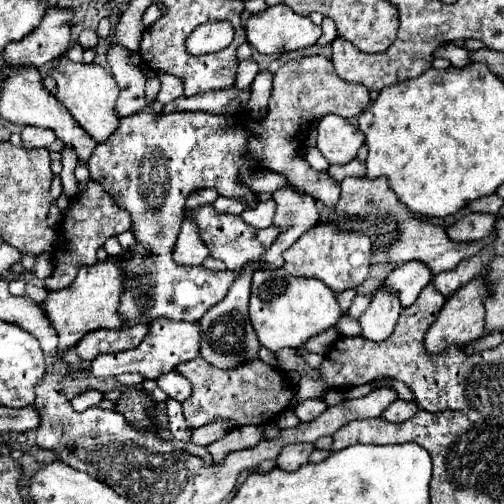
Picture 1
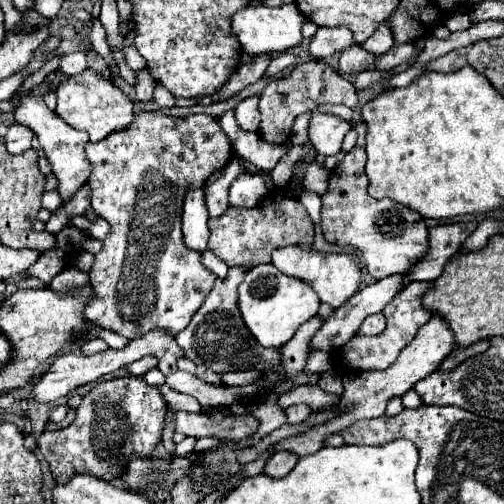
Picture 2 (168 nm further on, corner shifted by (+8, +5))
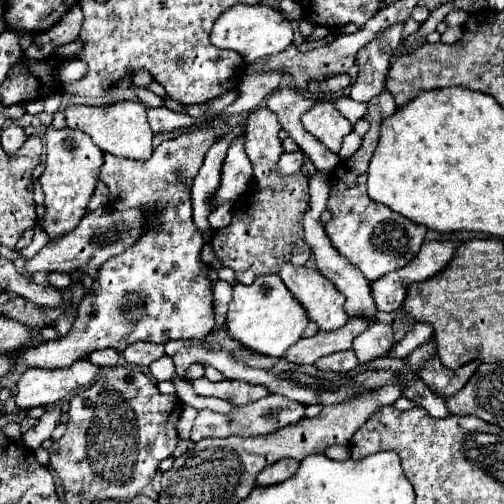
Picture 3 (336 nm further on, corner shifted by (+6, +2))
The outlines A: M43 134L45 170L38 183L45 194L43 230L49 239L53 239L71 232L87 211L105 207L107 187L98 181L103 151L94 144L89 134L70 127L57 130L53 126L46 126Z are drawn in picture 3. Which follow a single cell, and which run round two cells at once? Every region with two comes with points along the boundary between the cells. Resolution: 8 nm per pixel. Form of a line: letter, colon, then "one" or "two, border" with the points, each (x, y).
A: two, border (99, 181), (95, 184), (87, 201), (87, 210)

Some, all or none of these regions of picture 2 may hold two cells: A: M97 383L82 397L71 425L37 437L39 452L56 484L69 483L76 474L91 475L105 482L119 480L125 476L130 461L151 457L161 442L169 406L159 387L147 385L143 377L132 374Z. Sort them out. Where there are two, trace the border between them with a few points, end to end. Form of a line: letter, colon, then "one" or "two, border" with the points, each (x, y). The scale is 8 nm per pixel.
A: one

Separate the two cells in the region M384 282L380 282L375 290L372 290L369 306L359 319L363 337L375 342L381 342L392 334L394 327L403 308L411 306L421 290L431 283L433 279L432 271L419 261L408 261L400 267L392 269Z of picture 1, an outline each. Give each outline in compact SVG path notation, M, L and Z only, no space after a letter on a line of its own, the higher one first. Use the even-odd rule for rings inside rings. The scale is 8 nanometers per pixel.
M414 260L392 269L387 277L385 282L388 288L397 293L397 299L403 308L411 306L421 290L433 279L432 271L423 263Z
M380 282L378 287L372 290L369 306L359 319L363 337L375 342L381 342L381 340L388 338L392 331L394 331L402 310L403 307L400 305L400 300L397 299L397 293L388 288L387 282Z

